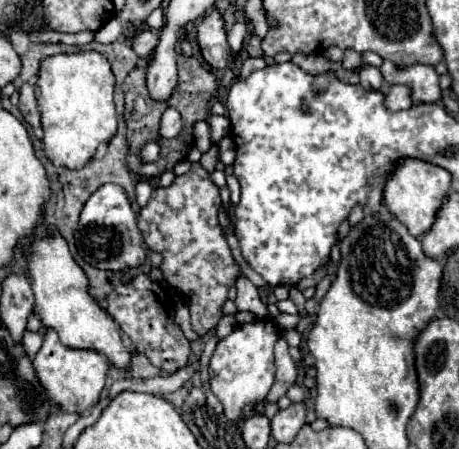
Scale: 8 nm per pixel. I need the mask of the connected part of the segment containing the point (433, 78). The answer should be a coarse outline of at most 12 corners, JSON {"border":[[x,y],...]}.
{"border":[[384,61],[386,83],[412,87],[414,103],[440,99],[432,65],[398,67]]}

